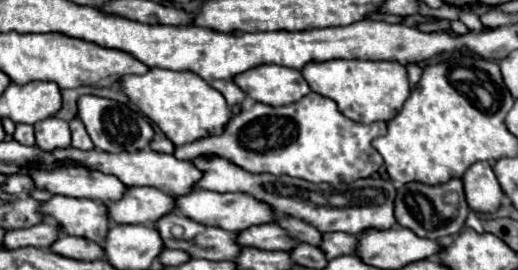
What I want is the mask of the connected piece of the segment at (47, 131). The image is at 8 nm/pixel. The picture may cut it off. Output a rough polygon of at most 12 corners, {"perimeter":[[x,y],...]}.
{"perimeter":[[58,117],[38,121],[36,145],[42,151],[70,147],[70,129]]}

